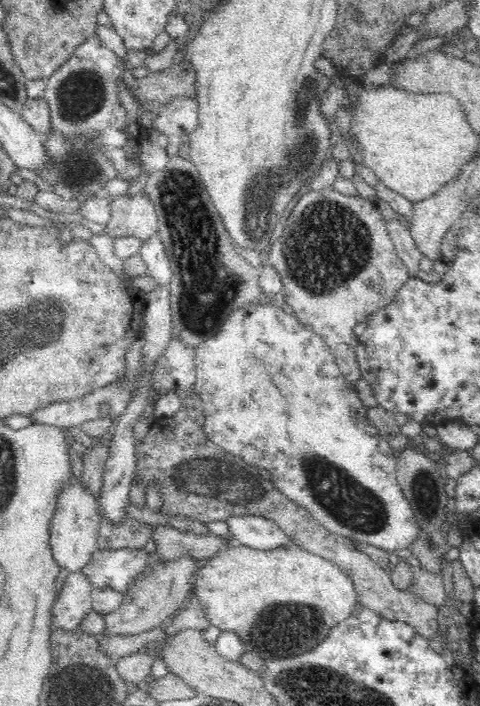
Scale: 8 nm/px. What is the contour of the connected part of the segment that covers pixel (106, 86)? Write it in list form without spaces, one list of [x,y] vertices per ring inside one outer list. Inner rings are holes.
[[[91,35],[79,44],[70,58],[58,67],[47,79],[45,79],[46,90],[43,98],[47,101],[51,112],[51,125],[54,132],[62,133],[66,137],[84,137],[84,139],[94,139],[94,147],[100,147],[102,153],[114,163],[118,171],[117,179],[128,180],[132,182],[138,179],[141,170],[139,156],[134,160],[132,154],[134,151],[128,146],[126,141],[126,111],[120,105],[119,90],[116,79],[119,76],[127,76],[128,70],[125,67],[126,62],[118,58],[116,53],[106,46],[98,36]]]

